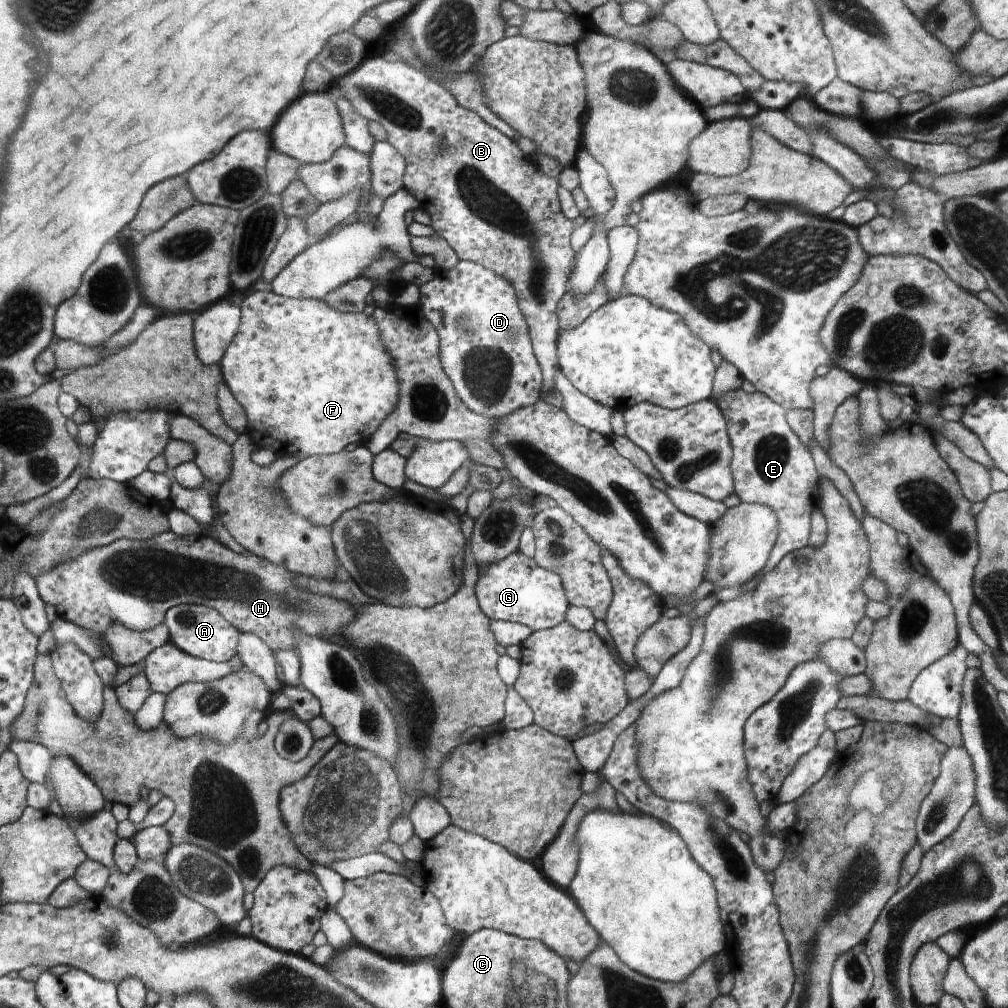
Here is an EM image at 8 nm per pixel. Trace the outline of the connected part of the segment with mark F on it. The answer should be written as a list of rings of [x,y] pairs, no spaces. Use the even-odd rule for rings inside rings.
[[[258,290],[244,298],[241,310],[240,332],[235,341],[232,342],[231,348],[227,350],[222,366],[225,382],[230,385],[247,414],[248,426],[246,426],[245,431],[251,435],[253,448],[271,448],[277,456],[284,456],[284,454],[294,455],[300,452],[302,454],[336,454],[342,452],[350,442],[352,444],[357,442],[360,446],[366,446],[379,426],[391,416],[391,412],[399,402],[399,376],[396,374],[393,358],[380,338],[380,330],[375,323],[375,318],[372,315],[367,316],[363,311],[341,313],[332,308],[325,300],[291,299],[264,290]]]

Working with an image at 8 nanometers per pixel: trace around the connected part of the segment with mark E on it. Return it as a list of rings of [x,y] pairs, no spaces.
[[[742,387],[723,392],[714,397],[712,401],[716,403],[716,406],[721,410],[721,414],[724,415],[730,445],[734,447],[734,460],[731,462],[731,470],[734,473],[734,494],[742,503],[760,503],[769,506],[777,516],[779,533],[763,571],[750,579],[744,586],[740,586],[740,588],[724,587],[723,589],[718,589],[714,595],[715,597],[708,604],[709,608],[718,603],[718,601],[721,603],[722,601],[736,598],[744,591],[758,588],[759,578],[763,574],[776,569],[788,554],[794,553],[795,550],[802,549],[810,544],[811,517],[814,514],[814,510],[818,508],[821,497],[819,490],[820,477],[816,467],[814,467],[810,449],[790,428],[788,421],[785,419],[786,408],[780,403],[774,402],[768,395],[762,394],[760,391],[747,393]]]

